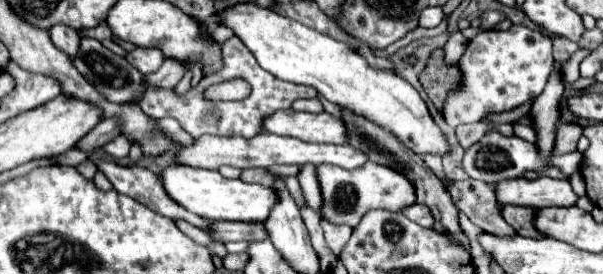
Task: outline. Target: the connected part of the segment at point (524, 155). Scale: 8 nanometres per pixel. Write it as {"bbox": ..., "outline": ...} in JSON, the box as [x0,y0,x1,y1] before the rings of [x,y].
{"bbox":[461,132,569,184],"outline":[[[489,132],[477,144],[473,144],[469,150],[465,150],[461,164],[463,164],[463,170],[467,172],[469,178],[477,178],[477,180],[483,180],[487,184],[509,180],[509,178],[521,178],[525,172],[539,172],[543,176],[569,180],[569,176],[563,174],[559,168],[555,168],[551,164],[551,160],[535,144],[521,140],[517,136],[507,138],[507,136],[501,136],[499,132]]]}

